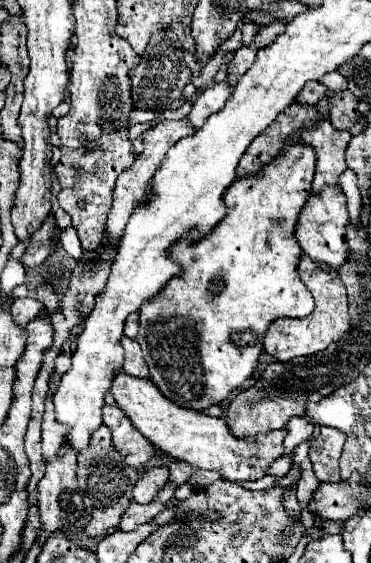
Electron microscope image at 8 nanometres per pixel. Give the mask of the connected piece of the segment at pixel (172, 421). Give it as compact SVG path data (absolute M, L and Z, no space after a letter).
M119 372L111 384L117 406L129 416L135 428L149 438L161 452L171 454L177 460L185 460L195 468L217 470L225 480L259 480L265 476L265 470L283 454L283 436L285 428L271 434L259 434L249 440L231 438L223 418L211 418L197 410L179 408L167 400L151 380L139 380Z

